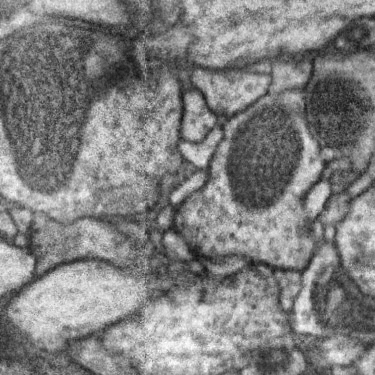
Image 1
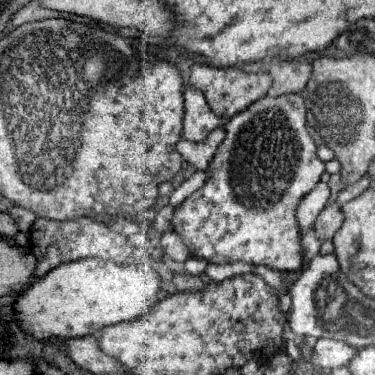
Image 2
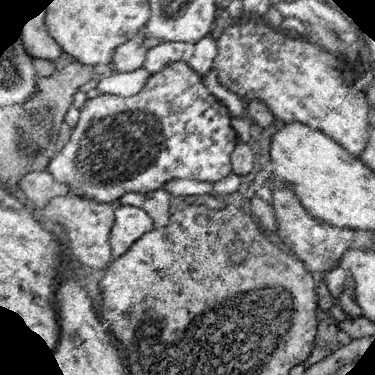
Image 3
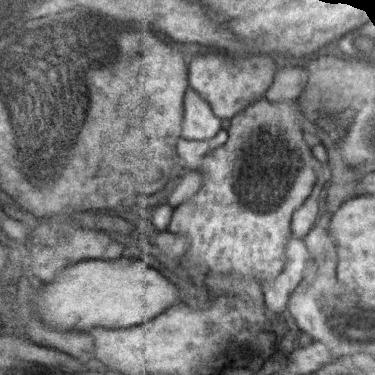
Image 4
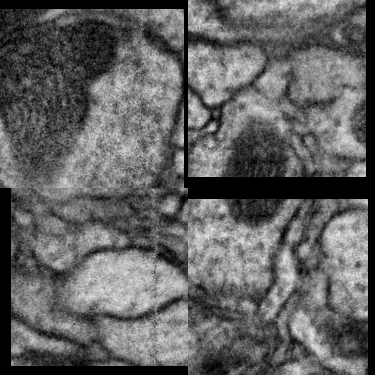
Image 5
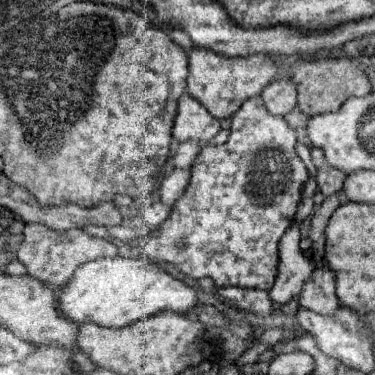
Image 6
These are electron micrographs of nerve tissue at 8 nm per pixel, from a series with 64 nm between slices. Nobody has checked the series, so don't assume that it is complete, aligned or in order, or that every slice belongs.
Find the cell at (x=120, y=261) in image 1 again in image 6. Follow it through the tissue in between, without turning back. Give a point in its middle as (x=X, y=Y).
(x=52, y=257)

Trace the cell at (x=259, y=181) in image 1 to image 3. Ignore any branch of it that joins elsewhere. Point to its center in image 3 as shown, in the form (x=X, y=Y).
(x=176, y=126)

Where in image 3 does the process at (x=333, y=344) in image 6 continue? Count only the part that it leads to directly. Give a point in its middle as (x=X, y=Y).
(x=182, y=8)

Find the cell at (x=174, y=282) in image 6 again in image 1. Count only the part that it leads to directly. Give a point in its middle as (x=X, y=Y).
(x=77, y=301)

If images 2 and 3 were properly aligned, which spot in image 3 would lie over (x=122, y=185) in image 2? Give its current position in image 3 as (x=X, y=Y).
(x=231, y=237)

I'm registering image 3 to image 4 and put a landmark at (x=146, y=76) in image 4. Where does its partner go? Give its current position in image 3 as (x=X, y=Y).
(x=135, y=294)

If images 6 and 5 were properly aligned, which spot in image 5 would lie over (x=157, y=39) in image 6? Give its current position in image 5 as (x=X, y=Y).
(x=153, y=47)

